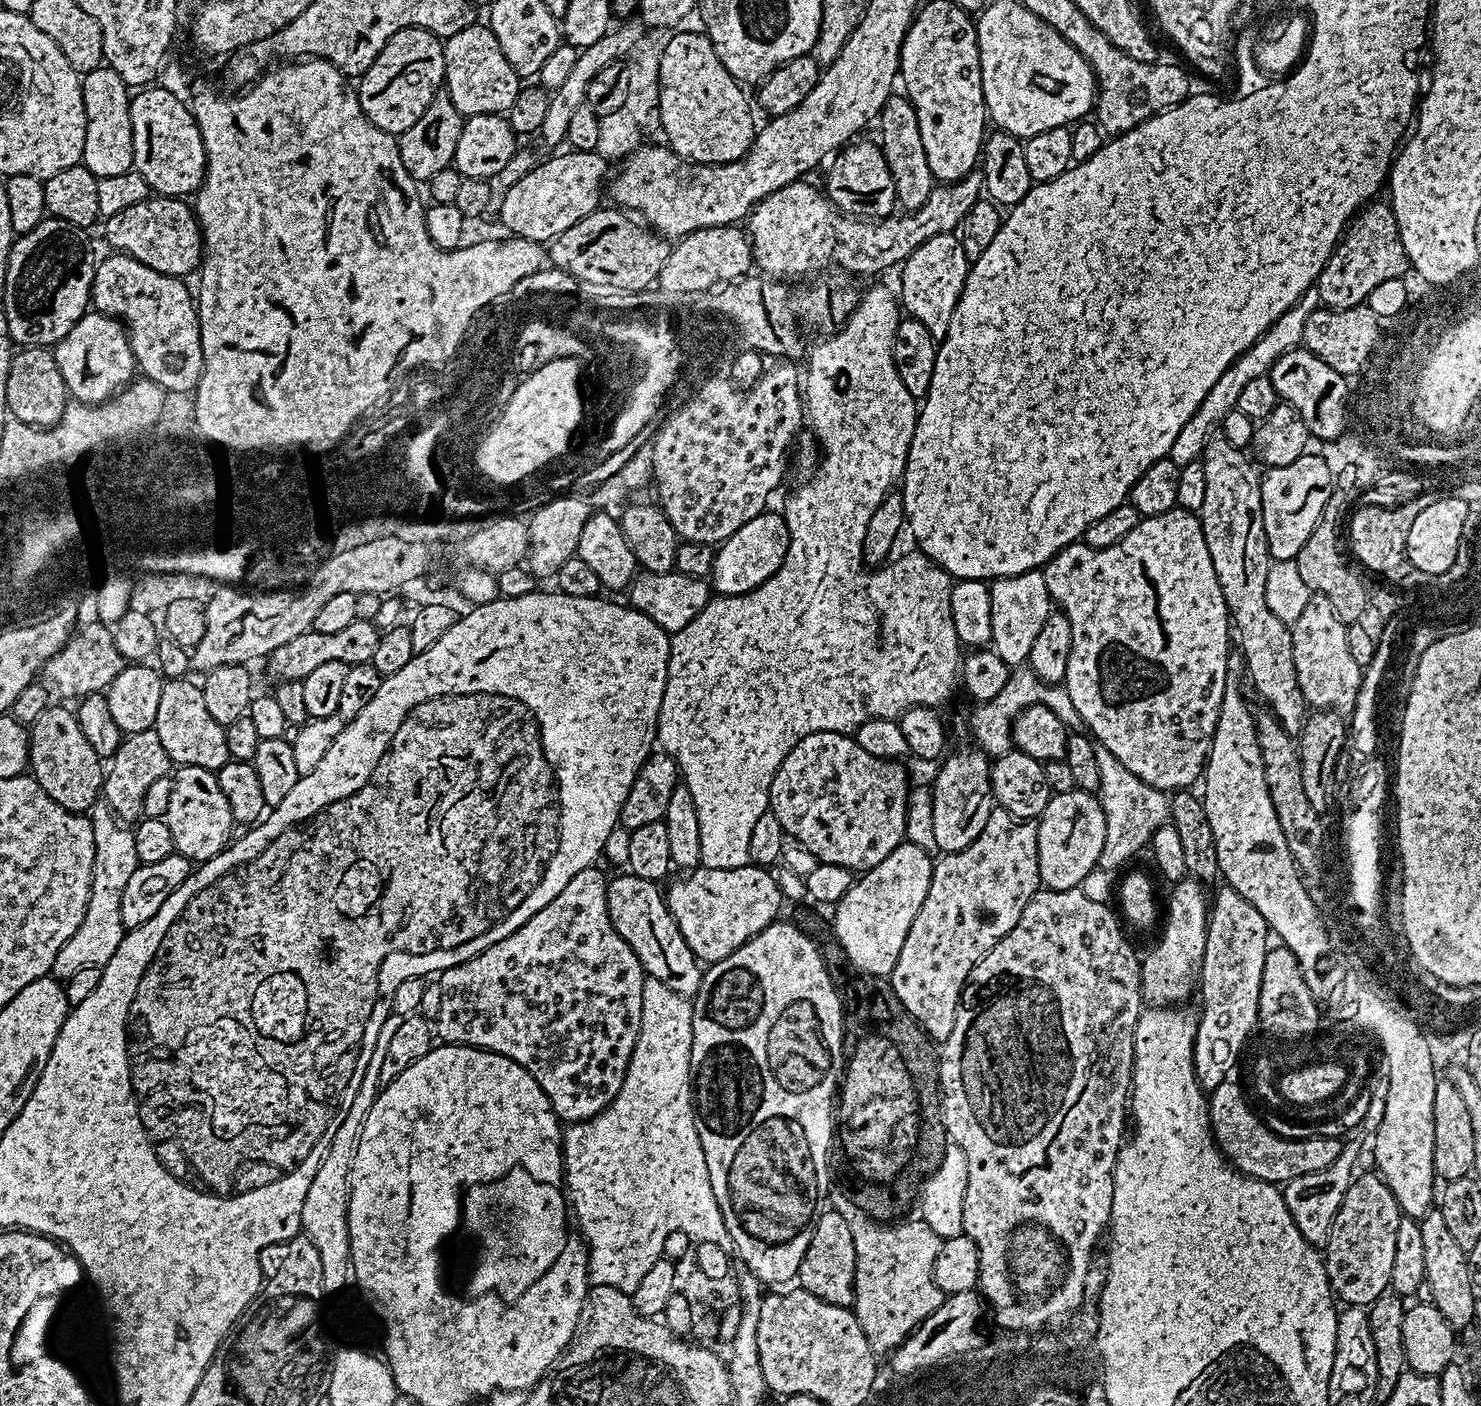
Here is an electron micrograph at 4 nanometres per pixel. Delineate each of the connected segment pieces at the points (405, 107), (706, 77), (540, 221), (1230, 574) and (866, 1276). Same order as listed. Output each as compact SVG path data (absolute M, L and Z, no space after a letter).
M403 28L398 30L386 42L382 54L374 58L370 70L366 70L358 80L360 105L378 126L378 130L386 130L399 134L410 130L418 118L430 106L432 97L441 91L444 84L444 45L441 37L424 28Z
M676 30L669 35L668 45L662 54L658 124L664 127L663 139L667 147L693 164L729 164L741 160L750 150L758 131L757 125L752 125L752 108L744 97L745 89L730 75L726 66L722 66L708 35L700 30L680 31L684 30Z
M564 150L560 153L562 154L554 156L544 162L539 161L535 165L534 169L526 173L526 175L524 175L522 179L518 180L518 182L513 184L508 189L505 189L505 192L503 193L504 197L502 197L501 200L499 197L498 208L500 204L500 220L502 223L505 224L506 227L509 228L509 233L511 233L512 236L521 236L522 238L526 238L527 240L535 240L537 242L551 242L553 239L555 239L556 236L562 234L564 230L568 230L570 226L573 226L574 223L578 222L583 216L590 215L597 208L601 207L602 200L600 200L600 196L602 194L602 182L604 180L604 175L606 175L605 180L606 177L609 175L609 161L602 159L596 151L584 152L578 150Z
M1220 430L1208 437L1202 463L1206 470L1206 495L1202 498L1202 506L1198 513L1200 525L1206 538L1206 550L1210 550L1210 562L1214 562L1214 574L1222 586L1222 598L1228 607L1235 635L1236 632L1240 635L1239 651L1244 657L1247 679L1251 687L1252 684L1256 687L1257 694L1268 703L1265 704L1267 711L1280 721L1280 725L1290 734L1299 733L1306 719L1306 705L1294 668L1292 629L1289 624L1282 622L1282 618L1275 616L1270 606L1266 606L1266 574L1274 561L1268 553L1266 526L1262 522L1261 473L1256 473L1257 465L1253 457L1245 449L1230 446L1230 442Z
M853 1215L850 1220L856 1255L854 1311L873 1352L891 1354L944 1301L945 1293L940 1292L934 1282L934 1258L938 1258L942 1238L920 1218L908 1220L905 1224L884 1224L888 1222L868 1216Z

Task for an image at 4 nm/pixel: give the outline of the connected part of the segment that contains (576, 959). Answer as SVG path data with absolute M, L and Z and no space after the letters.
M599 867L584 868L570 882L566 882L566 890L558 894L538 914L534 914L525 924L522 924L514 934L494 942L494 946L484 949L463 964L456 964L453 968L446 968L439 973L438 983L442 990L442 1006L434 1021L434 1032L444 1044L458 1044L470 1048L481 1048L488 1052L496 1052L500 1056L512 1059L522 1066L542 1086L546 1098L552 1104L557 1117L564 1122L589 1120L594 1118L618 1094L636 1045L638 1034L644 1027L642 1018L642 990L646 973L640 964L640 959L630 950L630 946L614 930L608 913L608 880L599 872Z

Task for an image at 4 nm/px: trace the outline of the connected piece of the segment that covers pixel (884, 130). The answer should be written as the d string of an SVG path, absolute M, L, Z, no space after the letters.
M893 94L882 106L878 117L881 132L878 143L886 162L890 166L890 174L894 178L896 198L903 211L916 211L930 198L934 187L934 177L930 170L930 162L926 158L926 150L922 146L922 133L918 130L918 114L911 100L904 94Z

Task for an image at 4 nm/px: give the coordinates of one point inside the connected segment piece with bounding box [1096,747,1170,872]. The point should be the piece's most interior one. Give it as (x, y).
(1134, 810)

